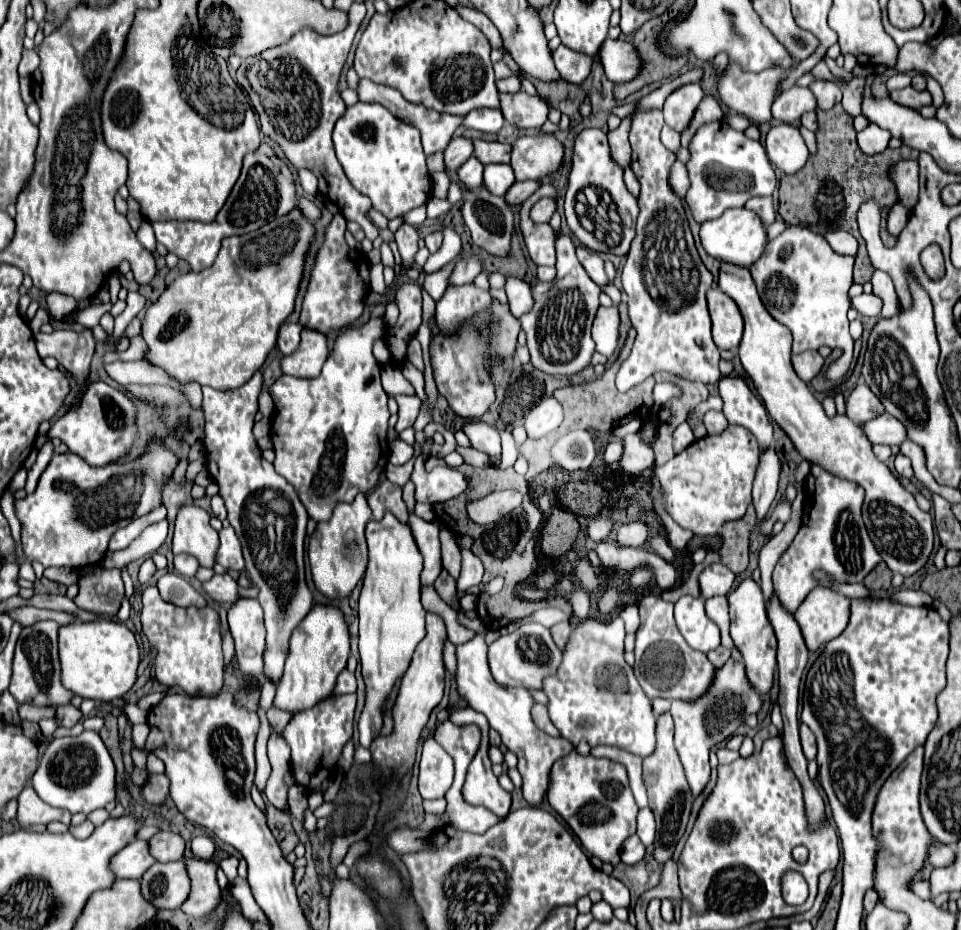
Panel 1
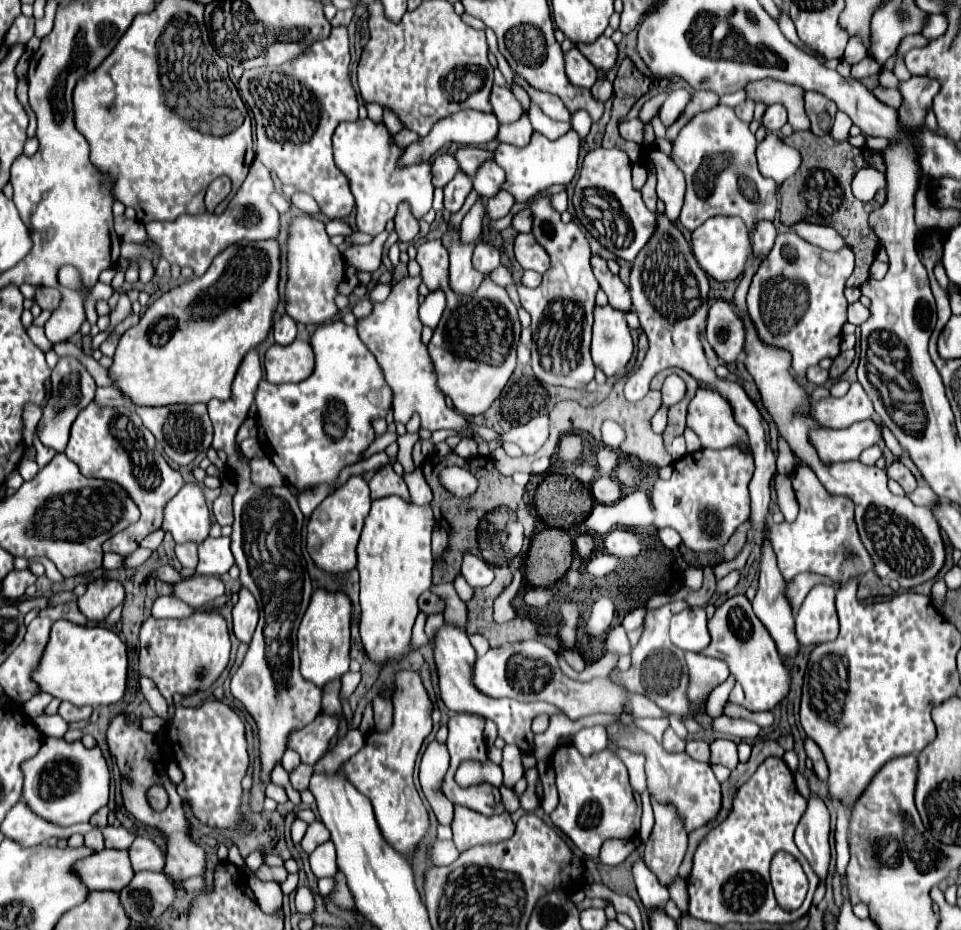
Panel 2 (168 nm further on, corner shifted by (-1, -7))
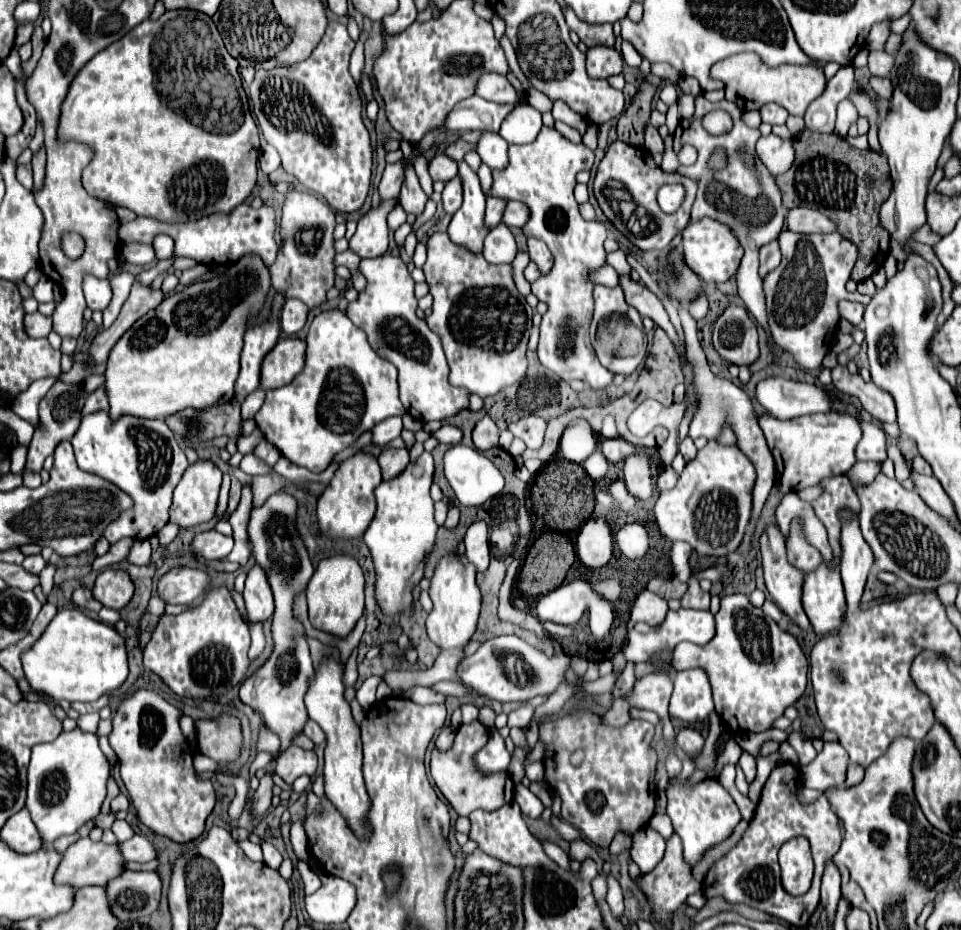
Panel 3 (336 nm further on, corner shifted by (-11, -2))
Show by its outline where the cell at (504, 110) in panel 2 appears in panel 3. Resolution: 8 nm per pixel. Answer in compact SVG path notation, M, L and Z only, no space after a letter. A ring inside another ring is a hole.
M484 74L484 78L480 78L480 82L476 84L476 94L498 104L516 106L520 102L520 96L514 86L506 80L506 76L500 74Z

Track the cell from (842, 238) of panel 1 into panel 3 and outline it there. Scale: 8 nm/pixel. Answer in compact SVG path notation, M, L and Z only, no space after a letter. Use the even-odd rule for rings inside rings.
M794 208L786 216L788 228L800 234L830 234L836 232L836 224L824 218L824 214L808 208Z

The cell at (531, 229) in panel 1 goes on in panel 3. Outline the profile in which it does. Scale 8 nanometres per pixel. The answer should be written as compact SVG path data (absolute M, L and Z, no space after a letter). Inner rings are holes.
M533 237L529 238L527 240L527 251L530 254L530 260L538 264L542 274L546 274L552 268L552 252L548 250L548 246L544 246L544 242Z

